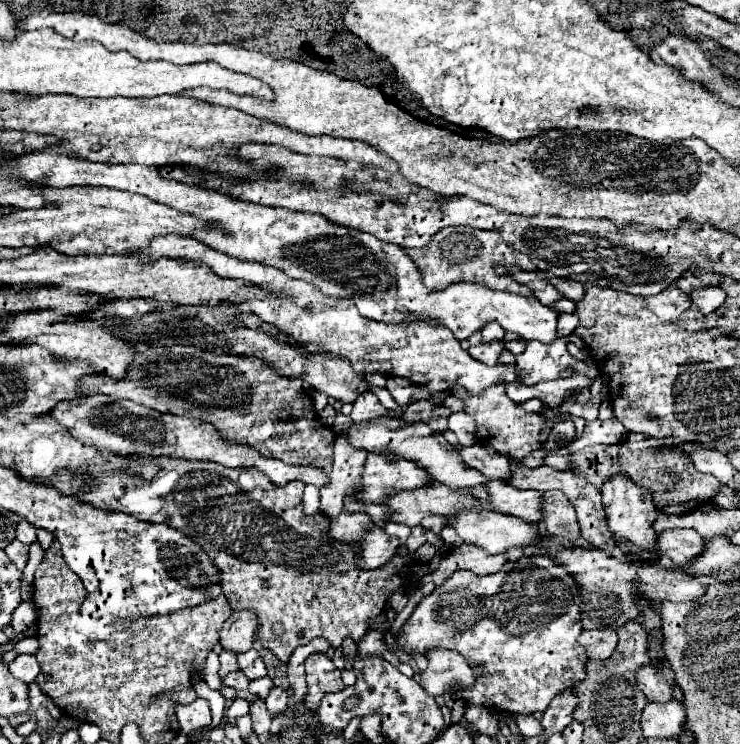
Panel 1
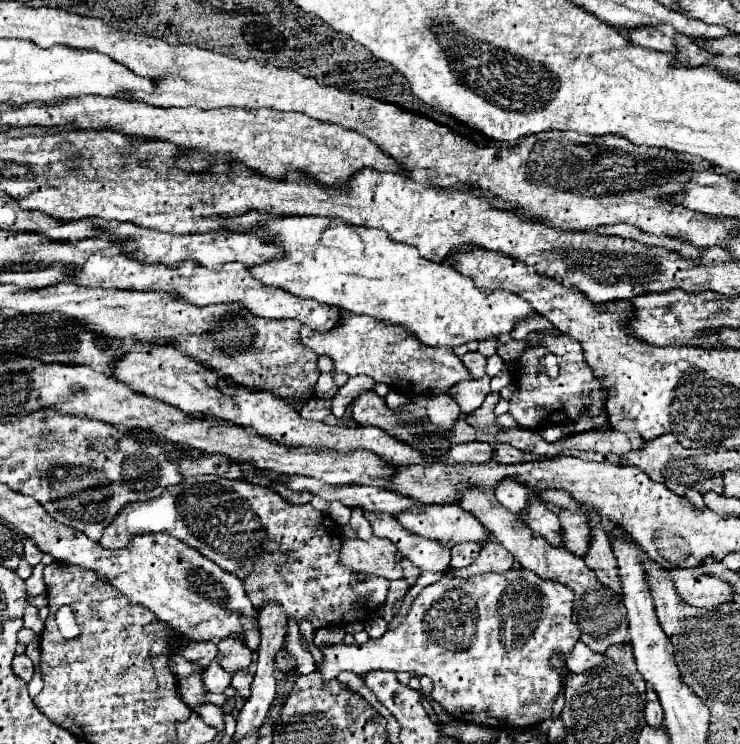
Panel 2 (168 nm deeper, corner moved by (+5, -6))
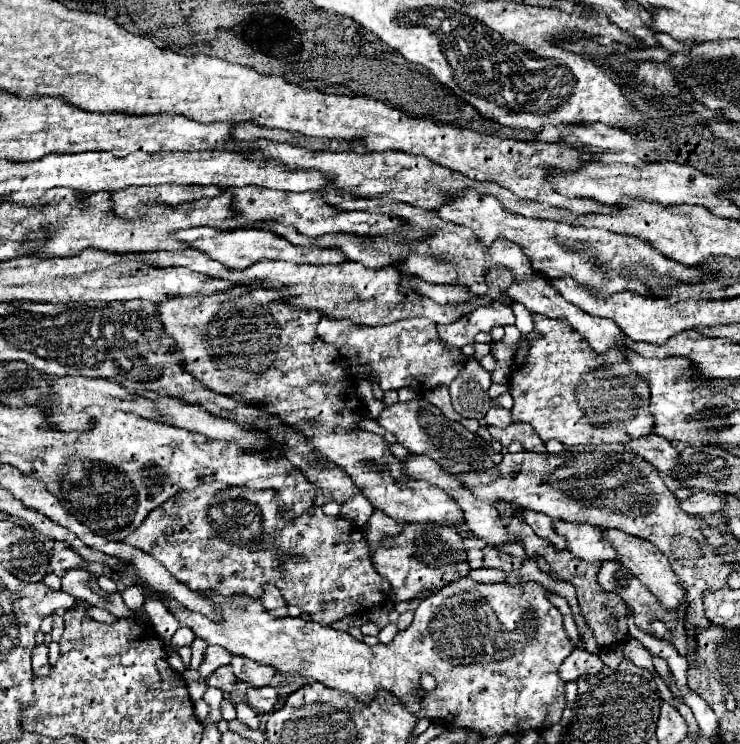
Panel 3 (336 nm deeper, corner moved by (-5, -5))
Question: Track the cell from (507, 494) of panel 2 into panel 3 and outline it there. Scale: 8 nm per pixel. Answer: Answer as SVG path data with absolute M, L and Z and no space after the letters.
M522 510L522 514L524 514L526 524L528 524L538 536L548 538L556 548L566 548L564 538L556 536L556 532L554 532L554 520L552 520L552 518L548 518L546 514L534 512L534 510Z

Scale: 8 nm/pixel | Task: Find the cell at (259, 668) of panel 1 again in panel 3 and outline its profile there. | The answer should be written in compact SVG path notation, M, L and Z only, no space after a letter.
M248 686L246 698L256 712L272 712L274 704L278 702L278 692L272 686L262 686L260 690L256 690L254 686Z

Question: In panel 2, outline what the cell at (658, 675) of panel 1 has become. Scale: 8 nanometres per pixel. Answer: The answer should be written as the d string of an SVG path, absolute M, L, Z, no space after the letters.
M648 691L646 699L648 699L648 703L646 703L646 723L650 727L662 727L664 715L662 715L662 705L658 703L656 691Z

